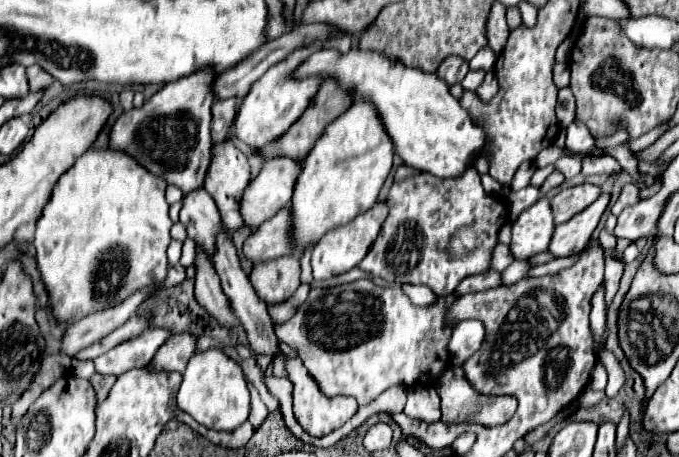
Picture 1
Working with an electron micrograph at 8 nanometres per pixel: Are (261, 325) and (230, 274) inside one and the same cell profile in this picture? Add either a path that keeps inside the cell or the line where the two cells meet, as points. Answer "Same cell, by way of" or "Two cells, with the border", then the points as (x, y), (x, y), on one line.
Same cell, by way of (250, 300)

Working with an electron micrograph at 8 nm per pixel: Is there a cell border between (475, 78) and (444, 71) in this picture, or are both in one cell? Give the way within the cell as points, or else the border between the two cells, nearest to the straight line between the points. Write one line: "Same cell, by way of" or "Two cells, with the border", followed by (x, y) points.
Two cells, with the border (461, 83), (463, 81), (463, 78), (465, 78), (465, 76), (470, 71)

